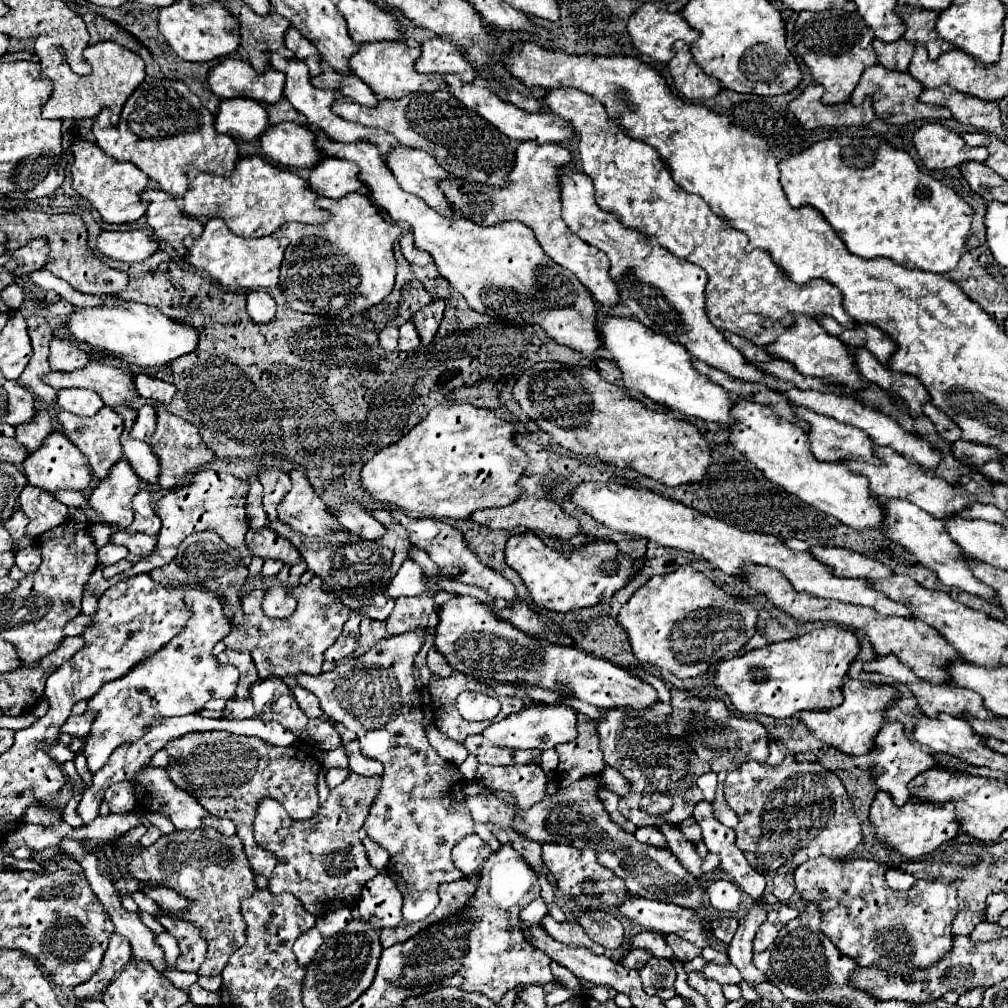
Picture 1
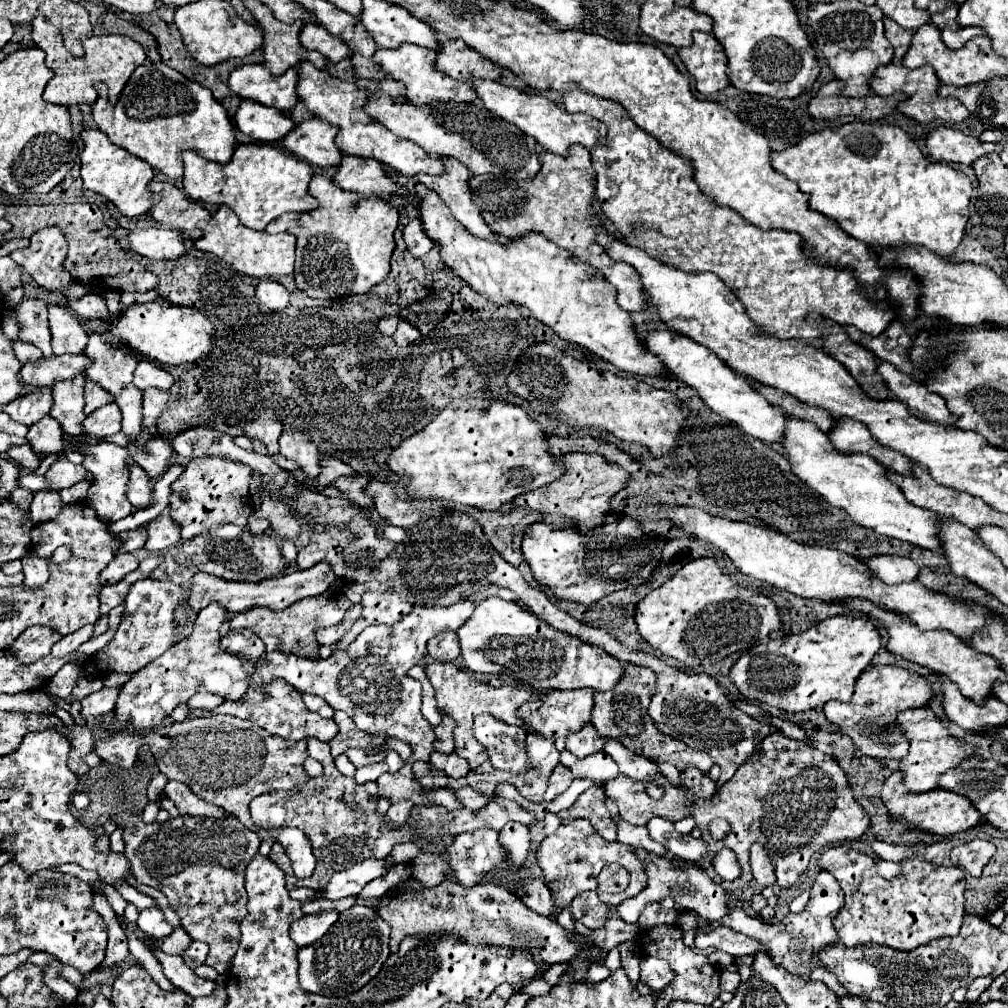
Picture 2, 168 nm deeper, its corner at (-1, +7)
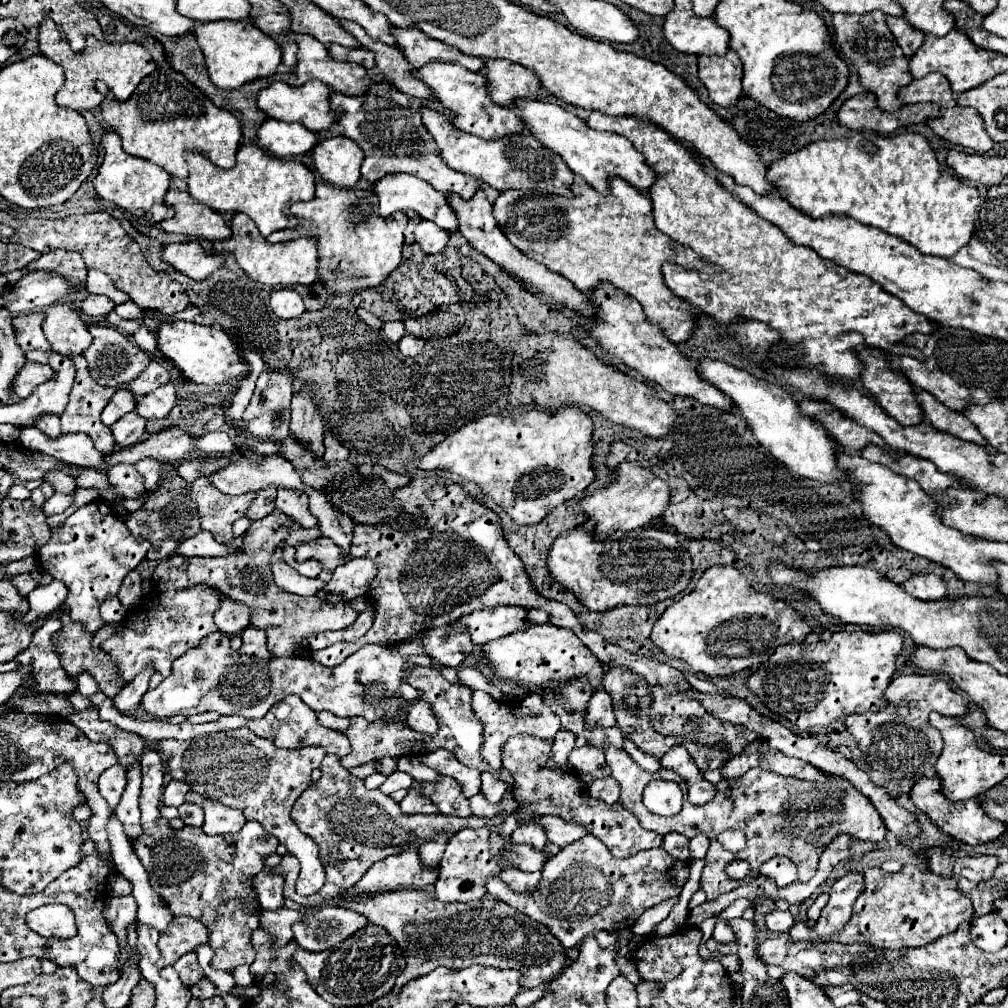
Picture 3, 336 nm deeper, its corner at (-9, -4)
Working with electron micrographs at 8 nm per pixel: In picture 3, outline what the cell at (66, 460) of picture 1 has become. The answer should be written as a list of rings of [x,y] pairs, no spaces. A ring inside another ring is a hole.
[[[46,416],[44,420],[36,422],[36,428],[50,438],[58,438],[60,436],[60,418],[58,416]]]

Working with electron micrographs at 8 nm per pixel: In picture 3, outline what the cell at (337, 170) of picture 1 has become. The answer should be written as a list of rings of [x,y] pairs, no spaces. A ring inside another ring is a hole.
[[[398,172],[398,174],[386,174],[384,178],[380,178],[374,188],[372,188],[374,196],[378,198],[380,202],[380,216],[390,216],[398,210],[402,212],[416,212],[420,214],[424,220],[432,220],[436,222],[440,228],[446,228],[446,230],[456,230],[458,228],[458,222],[456,222],[456,216],[452,212],[452,208],[448,206],[446,202],[446,194],[434,190],[430,184],[426,184],[424,180],[412,176],[412,174],[406,174],[406,172]]]

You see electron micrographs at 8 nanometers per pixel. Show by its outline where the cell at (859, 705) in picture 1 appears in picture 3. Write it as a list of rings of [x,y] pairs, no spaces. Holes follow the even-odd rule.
[[[898,674],[892,678],[890,686],[884,692],[888,706],[880,712],[868,712],[860,716],[846,718],[846,730],[858,740],[862,754],[868,764],[892,778],[916,778],[934,776],[932,764],[940,756],[942,740],[940,732],[928,724],[930,712],[940,712],[944,716],[968,712],[968,698],[954,692],[946,680],[928,676],[928,674]]]

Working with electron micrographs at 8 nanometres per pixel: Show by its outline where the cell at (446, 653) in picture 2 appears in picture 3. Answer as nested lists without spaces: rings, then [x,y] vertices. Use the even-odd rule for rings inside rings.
[[[448,626],[428,630],[424,636],[424,648],[428,656],[450,668],[460,668],[462,662],[474,652],[474,646],[464,632]]]

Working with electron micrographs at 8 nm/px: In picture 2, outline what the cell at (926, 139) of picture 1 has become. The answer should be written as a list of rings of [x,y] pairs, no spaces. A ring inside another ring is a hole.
[[[948,127],[934,129],[926,139],[926,147],[934,161],[962,163],[962,165],[972,165],[976,159],[980,159],[980,155],[984,157],[996,151],[994,145],[986,145],[978,137],[968,137]]]

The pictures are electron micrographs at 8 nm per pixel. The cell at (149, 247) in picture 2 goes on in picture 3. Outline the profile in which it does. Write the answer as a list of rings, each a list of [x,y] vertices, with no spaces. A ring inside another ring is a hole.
[[[198,242],[168,244],[162,250],[162,260],[192,280],[208,278],[224,262],[224,258],[218,254],[208,256]]]

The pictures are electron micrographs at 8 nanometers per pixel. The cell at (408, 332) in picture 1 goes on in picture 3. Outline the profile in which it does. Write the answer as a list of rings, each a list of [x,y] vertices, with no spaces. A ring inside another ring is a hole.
[[[406,334],[406,338],[402,338],[398,342],[400,352],[406,357],[416,357],[424,351],[424,340]]]

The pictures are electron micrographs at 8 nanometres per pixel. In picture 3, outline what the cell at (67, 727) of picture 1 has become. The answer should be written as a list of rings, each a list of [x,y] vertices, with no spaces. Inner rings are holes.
[[[146,668],[144,672],[140,672],[140,676],[136,676],[136,680],[132,680],[130,684],[126,684],[114,698],[114,708],[120,712],[120,714],[130,714],[132,710],[138,708],[140,704],[140,696],[148,690],[148,680],[152,676],[152,668]]]

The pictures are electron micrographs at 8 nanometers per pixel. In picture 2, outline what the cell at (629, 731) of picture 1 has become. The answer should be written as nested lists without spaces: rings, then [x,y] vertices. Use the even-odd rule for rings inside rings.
[[[626,663],[624,681],[620,681],[620,685],[616,685],[616,689],[608,689],[604,693],[594,695],[596,703],[594,703],[594,711],[592,711],[592,725],[596,727],[596,731],[602,737],[618,739],[628,749],[644,755],[646,759],[650,759],[654,763],[672,763],[672,765],[690,763],[690,765],[698,767],[702,773],[708,773],[712,767],[712,759],[708,757],[706,751],[696,751],[696,749],[688,747],[686,743],[682,743],[674,737],[668,737],[668,735],[660,735],[660,731],[656,731],[652,719],[648,717],[648,705],[650,705],[654,687],[656,687],[656,677],[654,677],[652,669]]]

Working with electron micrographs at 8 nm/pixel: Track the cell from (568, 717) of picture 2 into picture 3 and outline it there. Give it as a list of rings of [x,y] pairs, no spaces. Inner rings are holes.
[[[596,690],[584,710],[584,726],[592,730],[592,728],[608,728],[614,724],[616,720],[612,712],[612,698],[604,690]]]

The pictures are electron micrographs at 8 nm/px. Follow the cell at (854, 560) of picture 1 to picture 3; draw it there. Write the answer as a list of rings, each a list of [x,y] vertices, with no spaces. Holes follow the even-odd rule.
[[[914,574],[902,584],[902,588],[918,600],[940,600],[946,596],[946,584],[936,574]]]

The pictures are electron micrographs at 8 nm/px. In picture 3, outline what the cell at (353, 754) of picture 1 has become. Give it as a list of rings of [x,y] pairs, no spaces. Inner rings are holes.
[[[394,772],[394,774],[390,774],[390,776],[386,778],[386,782],[384,782],[378,790],[384,792],[384,794],[392,794],[392,792],[402,790],[402,788],[408,790],[410,784],[414,784],[414,782],[412,782],[412,778],[410,778],[408,774],[404,774],[404,772]]]

